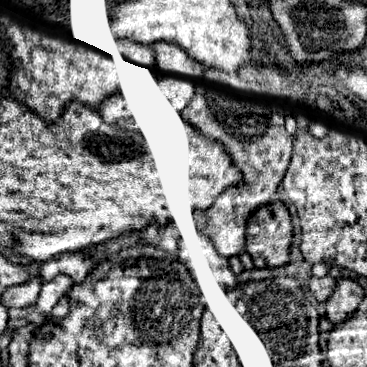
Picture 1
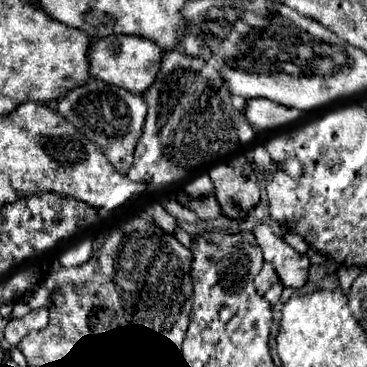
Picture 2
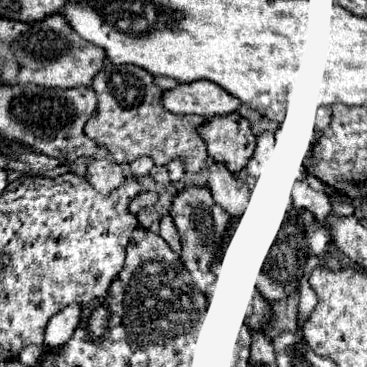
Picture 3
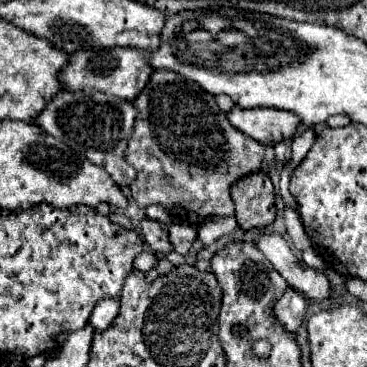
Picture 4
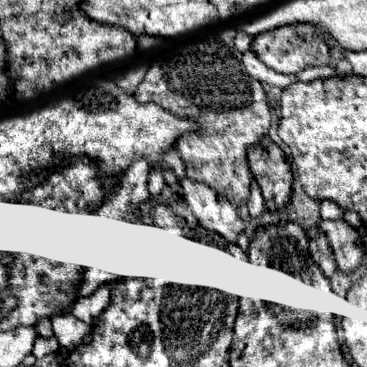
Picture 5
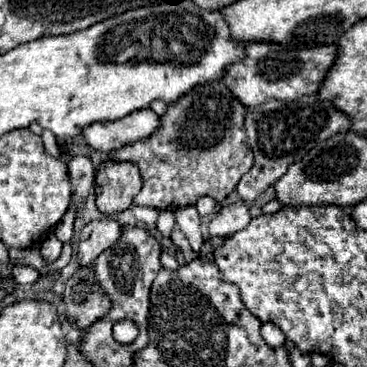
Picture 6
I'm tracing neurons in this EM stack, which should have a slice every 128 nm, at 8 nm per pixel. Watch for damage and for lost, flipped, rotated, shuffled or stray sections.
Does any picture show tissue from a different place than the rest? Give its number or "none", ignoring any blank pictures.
none

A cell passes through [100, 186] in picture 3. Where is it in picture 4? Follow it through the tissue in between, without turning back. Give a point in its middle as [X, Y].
[159, 241]

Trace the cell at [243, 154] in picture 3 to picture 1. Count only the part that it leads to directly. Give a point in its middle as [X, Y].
[270, 233]

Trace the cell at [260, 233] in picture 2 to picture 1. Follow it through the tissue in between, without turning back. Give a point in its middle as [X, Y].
[343, 302]

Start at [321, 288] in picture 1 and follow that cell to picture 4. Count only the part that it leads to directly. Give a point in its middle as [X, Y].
[290, 311]

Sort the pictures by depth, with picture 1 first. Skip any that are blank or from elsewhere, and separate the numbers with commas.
1, 5, 2, 4, 6, 3

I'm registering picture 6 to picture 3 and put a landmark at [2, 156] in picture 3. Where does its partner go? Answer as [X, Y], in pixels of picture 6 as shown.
[345, 174]

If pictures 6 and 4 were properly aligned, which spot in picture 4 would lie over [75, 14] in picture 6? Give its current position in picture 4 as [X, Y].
[293, 10]

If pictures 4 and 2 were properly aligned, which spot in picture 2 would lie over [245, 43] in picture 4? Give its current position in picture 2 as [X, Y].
[249, 38]

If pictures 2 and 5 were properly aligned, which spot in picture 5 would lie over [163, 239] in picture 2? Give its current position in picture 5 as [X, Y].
[218, 235]

